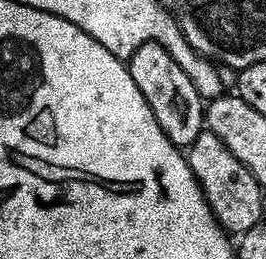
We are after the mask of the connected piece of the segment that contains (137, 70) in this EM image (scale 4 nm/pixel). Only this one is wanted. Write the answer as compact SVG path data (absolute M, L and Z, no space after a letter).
M146 42L128 59L132 80L144 92L160 128L168 136L168 140L179 148L193 146L199 134L204 130L204 99L196 92L192 80L188 80L188 72L172 60L172 56L158 42Z

